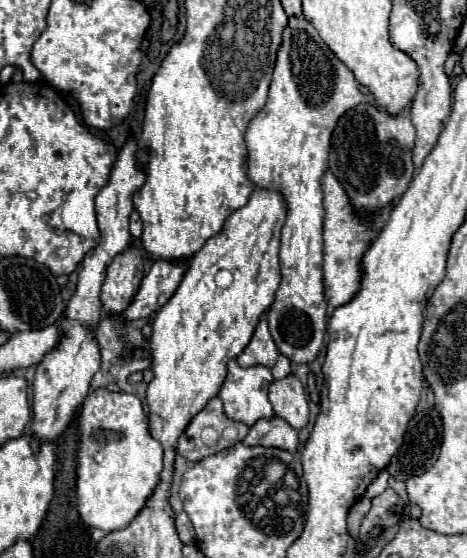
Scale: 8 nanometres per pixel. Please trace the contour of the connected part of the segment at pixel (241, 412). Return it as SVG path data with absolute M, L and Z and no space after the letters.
M235 359L227 363L227 379L219 391L227 417L253 425L261 417L273 417L273 407L267 399L271 369L263 365L241 367Z

